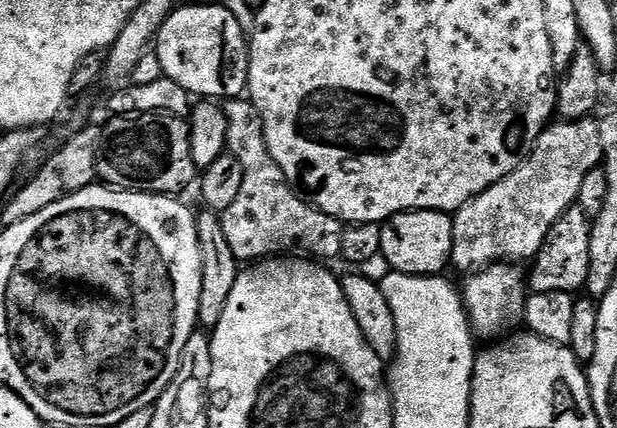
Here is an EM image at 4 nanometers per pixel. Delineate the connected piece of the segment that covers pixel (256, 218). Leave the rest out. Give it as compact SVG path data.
M245 97L231 98L225 103L226 119L228 120L228 140L226 141L229 153L240 160L244 168L244 184L240 184L240 192L236 195L236 201L232 208L221 211L220 217L224 236L228 240L228 248L238 257L239 263L253 264L259 260L265 260L275 256L309 256L314 260L326 260L322 258L338 258L342 253L343 223L338 219L328 216L311 204L290 181L280 172L276 160L268 150L262 118L254 103Z

